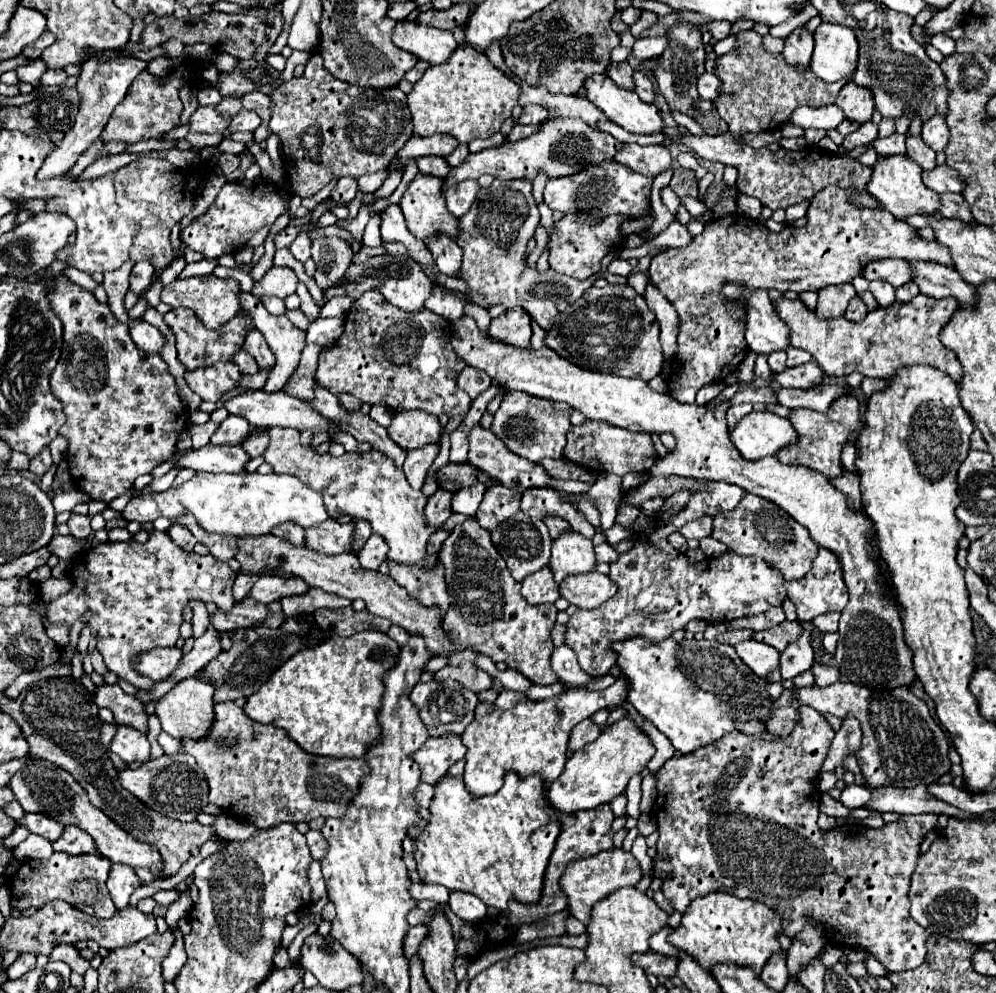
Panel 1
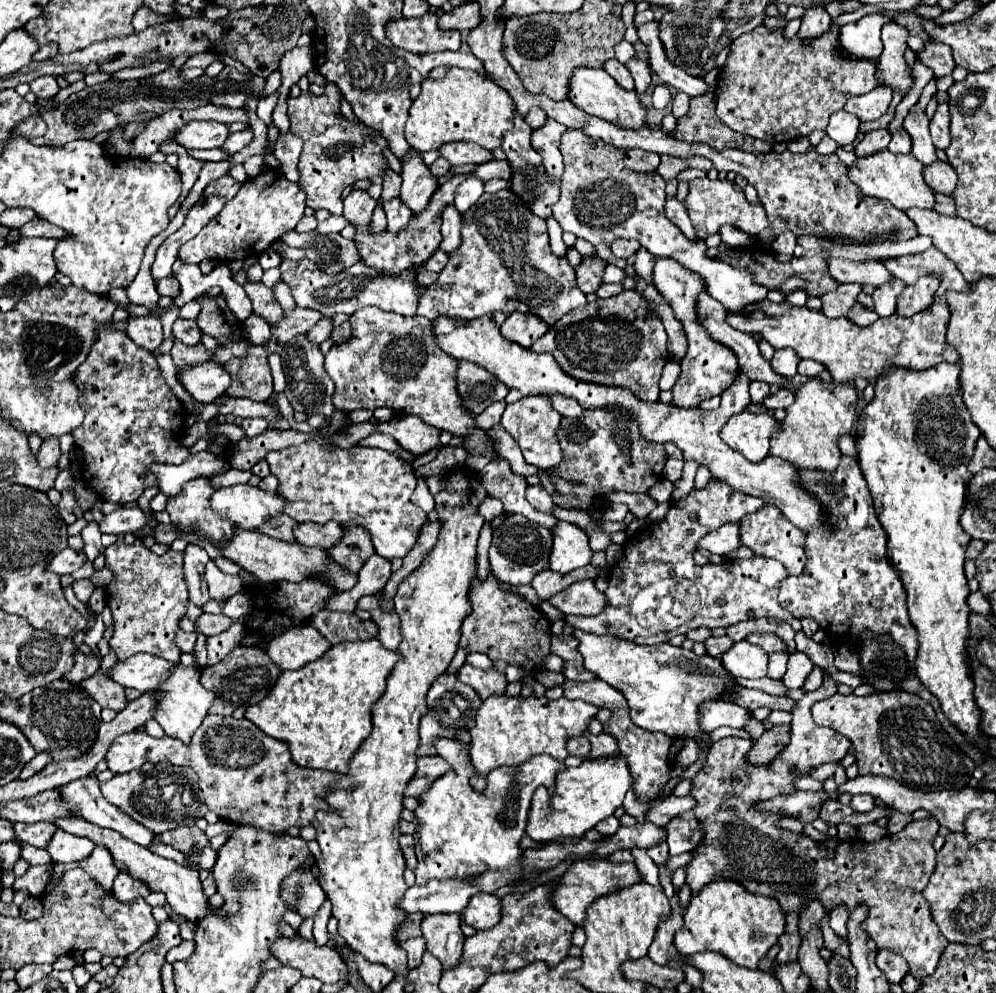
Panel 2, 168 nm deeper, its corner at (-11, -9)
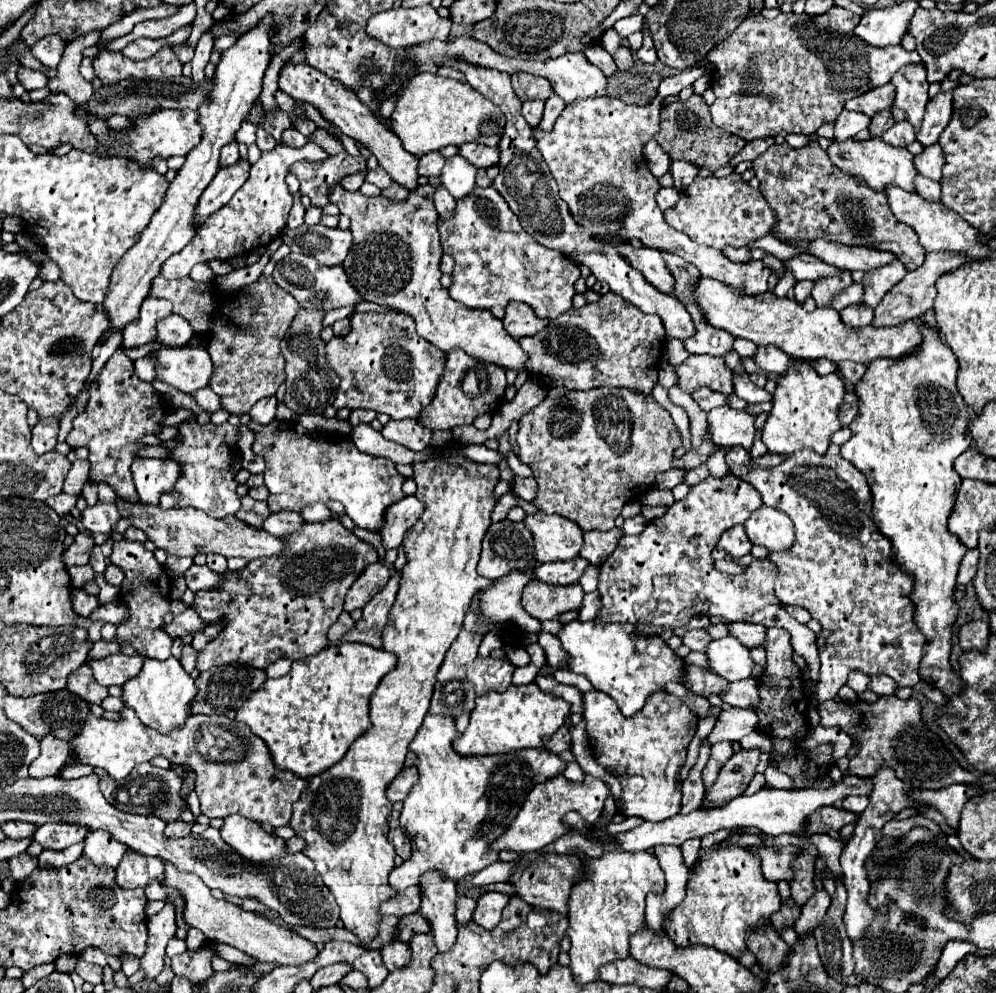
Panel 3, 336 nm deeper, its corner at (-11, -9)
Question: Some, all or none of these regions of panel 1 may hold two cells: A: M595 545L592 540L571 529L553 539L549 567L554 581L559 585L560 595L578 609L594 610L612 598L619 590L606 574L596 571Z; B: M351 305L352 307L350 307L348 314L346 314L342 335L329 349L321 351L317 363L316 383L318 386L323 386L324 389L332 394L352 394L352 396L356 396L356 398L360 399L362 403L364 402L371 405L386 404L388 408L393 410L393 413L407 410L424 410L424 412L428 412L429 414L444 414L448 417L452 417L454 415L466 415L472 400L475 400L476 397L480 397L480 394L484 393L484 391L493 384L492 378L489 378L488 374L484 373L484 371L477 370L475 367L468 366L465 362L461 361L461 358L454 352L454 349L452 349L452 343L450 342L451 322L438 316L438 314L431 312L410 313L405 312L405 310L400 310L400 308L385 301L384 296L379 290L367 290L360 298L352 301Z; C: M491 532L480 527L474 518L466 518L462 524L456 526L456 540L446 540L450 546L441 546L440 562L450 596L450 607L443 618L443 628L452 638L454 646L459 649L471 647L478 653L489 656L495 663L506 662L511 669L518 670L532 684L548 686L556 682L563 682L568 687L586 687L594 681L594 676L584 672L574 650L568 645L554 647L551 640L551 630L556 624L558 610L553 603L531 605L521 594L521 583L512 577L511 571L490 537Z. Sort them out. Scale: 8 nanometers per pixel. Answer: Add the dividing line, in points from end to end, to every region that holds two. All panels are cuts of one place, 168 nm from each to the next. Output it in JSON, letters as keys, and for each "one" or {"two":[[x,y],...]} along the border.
{"A":{"two":[[595,570],[576,573],[566,577],[558,584]]},"B":{"two":[[467,365],[456,376],[456,384],[471,400]]},"C":{"two":[[555,647],[550,657],[550,664],[560,681]]}}

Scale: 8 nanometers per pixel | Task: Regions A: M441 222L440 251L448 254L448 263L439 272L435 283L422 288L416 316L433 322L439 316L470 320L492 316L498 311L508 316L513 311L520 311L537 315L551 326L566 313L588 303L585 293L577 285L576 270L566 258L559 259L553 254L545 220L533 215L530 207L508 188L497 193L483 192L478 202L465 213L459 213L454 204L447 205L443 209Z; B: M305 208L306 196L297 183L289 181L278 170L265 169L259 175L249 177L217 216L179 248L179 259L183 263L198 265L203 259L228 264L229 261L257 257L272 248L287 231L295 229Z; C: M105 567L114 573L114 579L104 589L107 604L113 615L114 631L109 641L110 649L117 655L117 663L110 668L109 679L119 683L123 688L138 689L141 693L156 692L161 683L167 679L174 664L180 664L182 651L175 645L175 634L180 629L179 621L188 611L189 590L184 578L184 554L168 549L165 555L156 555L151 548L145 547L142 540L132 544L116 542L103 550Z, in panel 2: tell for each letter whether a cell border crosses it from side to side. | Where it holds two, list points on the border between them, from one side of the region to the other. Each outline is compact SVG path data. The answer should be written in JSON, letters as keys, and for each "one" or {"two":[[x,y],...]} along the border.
{"A":{"two":[[462,213],[460,242],[448,254]]},"B":"one","C":{"two":[[117,660],[122,660],[135,653],[148,652],[174,663]]}}

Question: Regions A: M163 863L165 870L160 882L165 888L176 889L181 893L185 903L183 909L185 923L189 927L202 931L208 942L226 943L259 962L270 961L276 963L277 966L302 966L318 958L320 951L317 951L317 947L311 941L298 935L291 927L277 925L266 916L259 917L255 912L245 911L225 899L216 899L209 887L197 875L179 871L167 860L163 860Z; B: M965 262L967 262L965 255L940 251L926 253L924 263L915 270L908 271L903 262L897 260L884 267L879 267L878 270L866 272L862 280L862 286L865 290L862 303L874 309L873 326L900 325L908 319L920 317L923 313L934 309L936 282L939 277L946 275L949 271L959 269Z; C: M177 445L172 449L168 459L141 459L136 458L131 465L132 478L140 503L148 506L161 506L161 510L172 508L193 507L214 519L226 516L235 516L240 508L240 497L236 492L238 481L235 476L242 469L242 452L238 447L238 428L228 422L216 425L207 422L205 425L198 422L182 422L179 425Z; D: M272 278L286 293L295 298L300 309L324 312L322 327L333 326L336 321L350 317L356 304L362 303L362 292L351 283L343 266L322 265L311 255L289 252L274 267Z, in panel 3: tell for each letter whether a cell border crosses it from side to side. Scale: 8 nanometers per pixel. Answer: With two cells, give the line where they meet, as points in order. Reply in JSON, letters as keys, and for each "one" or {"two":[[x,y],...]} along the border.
{"A":"one","B":{"two":[[908,272],[884,295],[875,309]]},"C":{"two":[[170,458],[176,459],[181,464],[182,470],[174,486],[159,498],[159,504]]},"D":{"two":[[353,307],[335,307],[324,314]]}}

